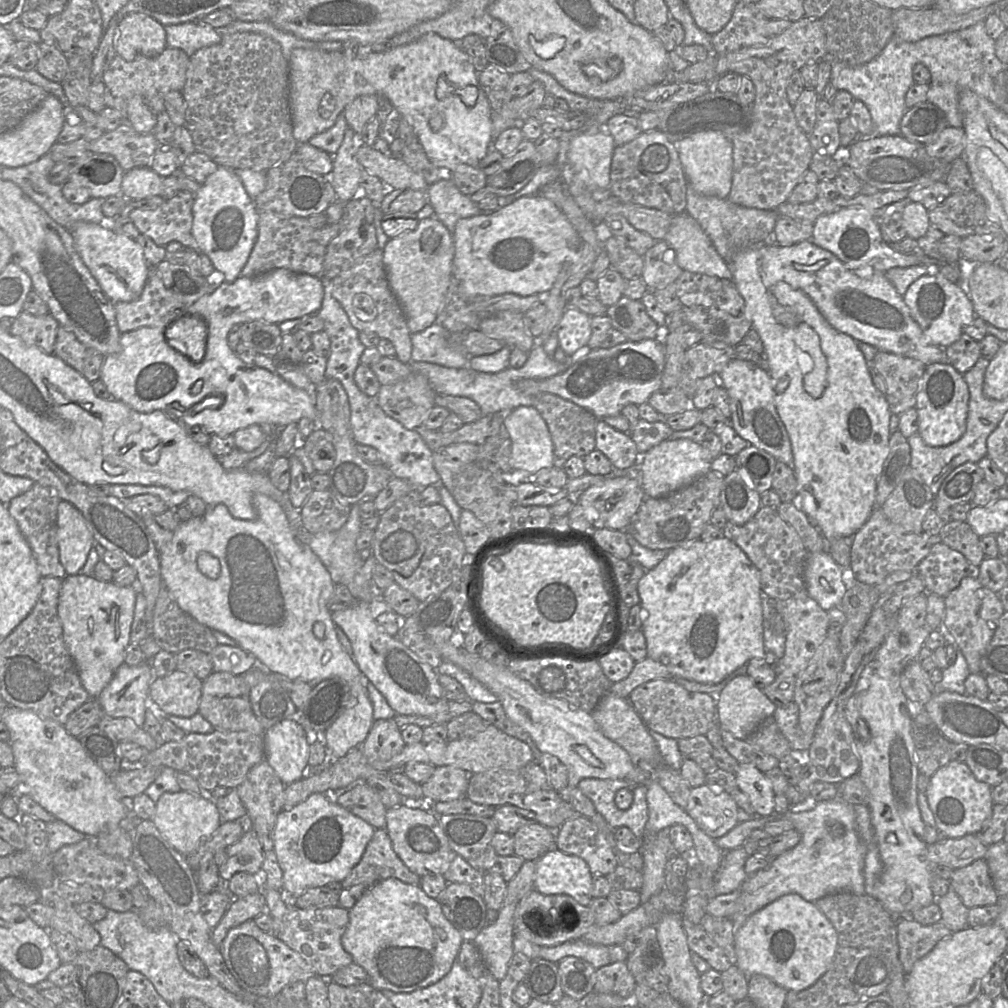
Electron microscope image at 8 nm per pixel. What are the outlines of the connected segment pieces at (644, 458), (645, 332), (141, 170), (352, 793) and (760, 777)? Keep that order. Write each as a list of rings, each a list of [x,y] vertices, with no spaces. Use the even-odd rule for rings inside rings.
[[[689,439],[664,440],[641,455],[641,488],[646,497],[662,498],[686,486],[711,470],[713,458],[701,444]]]
[[[622,296],[614,305],[607,307],[614,329],[623,333],[629,341],[638,342],[645,339],[656,339],[658,325],[648,315],[641,300]]]
[[[139,167],[126,171],[121,183],[121,195],[127,200],[160,196],[163,178],[150,167]]]
[[[356,780],[347,788],[336,790],[336,793],[334,790],[327,790],[324,794],[375,829],[385,829],[387,808],[364,780]]]
[[[739,763],[734,774],[738,789],[747,794],[755,813],[771,816],[775,812],[775,793],[766,775],[750,763]]]

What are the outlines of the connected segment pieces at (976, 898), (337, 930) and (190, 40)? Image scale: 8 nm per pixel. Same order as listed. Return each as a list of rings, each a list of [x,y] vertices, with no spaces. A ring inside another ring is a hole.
[[[985,859],[954,869],[949,881],[950,887],[969,909],[1000,903]]]
[[[288,903],[285,922],[274,920],[274,934],[292,950],[297,952],[314,973],[320,977],[331,977],[337,970],[353,963],[352,956],[342,946],[341,938],[349,923],[349,910],[341,906],[322,909],[301,909]]]
[[[194,21],[164,26],[166,46],[183,50],[191,57],[199,49],[219,44],[222,35],[209,24]]]

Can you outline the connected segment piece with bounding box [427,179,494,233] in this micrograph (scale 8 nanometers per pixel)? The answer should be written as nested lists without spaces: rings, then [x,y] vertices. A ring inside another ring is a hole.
[[[442,179],[428,187],[428,203],[434,209],[436,218],[452,233],[456,223],[462,218],[482,214],[490,215],[494,211],[481,211],[477,203],[460,192],[452,180]]]

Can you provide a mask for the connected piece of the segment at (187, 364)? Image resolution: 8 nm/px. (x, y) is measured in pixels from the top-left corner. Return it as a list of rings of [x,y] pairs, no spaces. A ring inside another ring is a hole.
[[[276,268],[254,277],[239,276],[233,282],[224,281],[193,304],[169,313],[159,325],[121,333],[120,350],[104,356],[99,379],[113,399],[125,403],[134,410],[143,413],[163,411],[175,417],[183,425],[199,426],[205,433],[220,437],[233,435],[237,430],[251,425],[270,424],[281,429],[290,423],[297,423],[301,418],[316,420],[316,399],[311,391],[291,385],[276,372],[240,360],[229,347],[228,333],[235,324],[255,320],[279,324],[285,320],[316,314],[321,308],[323,295],[324,289],[320,277],[293,272],[286,268]],[[189,315],[198,315],[207,324],[206,352],[200,362],[189,360],[184,346],[172,339],[174,330],[171,326],[182,319],[182,316]],[[212,396],[222,396],[223,404],[218,408],[206,407],[197,413],[190,413],[194,405]]]

